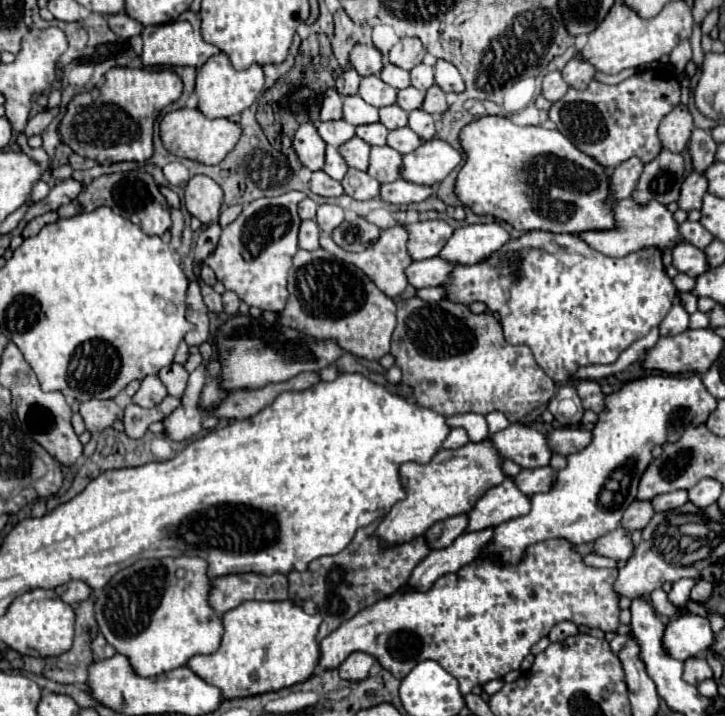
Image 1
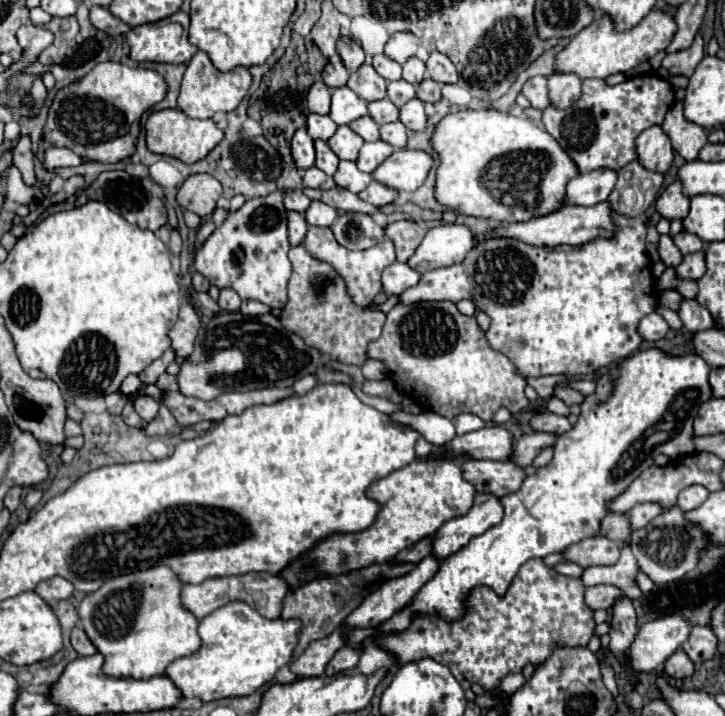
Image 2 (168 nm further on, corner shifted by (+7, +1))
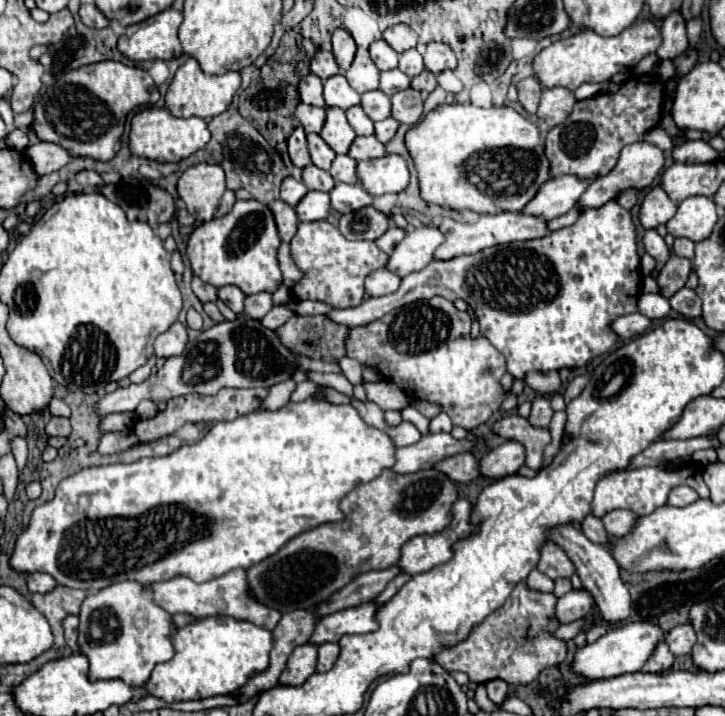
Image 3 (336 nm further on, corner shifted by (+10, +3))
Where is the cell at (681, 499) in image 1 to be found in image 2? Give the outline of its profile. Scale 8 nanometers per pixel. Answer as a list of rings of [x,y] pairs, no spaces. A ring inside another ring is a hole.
[[[644,503],[644,505],[636,505],[636,507],[632,507],[632,509],[626,511],[624,515],[626,515],[628,521],[630,521],[630,529],[636,531],[636,529],[646,527],[646,525],[648,525],[654,517],[658,517],[660,513],[662,513],[660,505],[648,505],[648,503]]]

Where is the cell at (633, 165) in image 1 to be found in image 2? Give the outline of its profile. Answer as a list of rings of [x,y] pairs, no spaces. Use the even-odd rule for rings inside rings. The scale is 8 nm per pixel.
[[[596,169],[586,175],[578,175],[568,181],[566,197],[562,199],[564,205],[580,205],[592,207],[608,199],[608,193],[616,185],[616,171],[610,169]]]

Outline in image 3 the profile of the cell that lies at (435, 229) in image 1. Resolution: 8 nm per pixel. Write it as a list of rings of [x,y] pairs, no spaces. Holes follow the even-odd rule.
[[[389,227],[375,243],[377,243],[377,247],[381,249],[381,251],[385,251],[385,253],[393,253],[393,247],[405,237],[405,229],[401,229],[401,227]]]

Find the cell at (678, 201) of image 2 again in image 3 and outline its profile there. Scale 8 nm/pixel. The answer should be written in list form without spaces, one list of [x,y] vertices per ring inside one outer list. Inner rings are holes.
[[[655,187],[643,199],[639,219],[645,229],[655,229],[657,225],[667,223],[675,213],[677,213],[677,203],[669,199],[663,187]]]

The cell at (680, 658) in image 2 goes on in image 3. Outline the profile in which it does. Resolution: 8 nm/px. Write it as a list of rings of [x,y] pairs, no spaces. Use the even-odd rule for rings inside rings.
[[[661,641],[641,671],[643,673],[663,673],[663,671],[669,671],[673,663],[675,663],[675,655],[669,651],[667,643]]]

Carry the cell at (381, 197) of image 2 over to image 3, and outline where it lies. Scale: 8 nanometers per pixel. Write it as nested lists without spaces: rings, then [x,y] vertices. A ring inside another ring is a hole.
[[[337,183],[333,187],[331,195],[331,207],[339,213],[351,213],[357,211],[361,207],[373,205],[373,195],[369,191],[365,191],[363,185],[345,185],[345,183]]]

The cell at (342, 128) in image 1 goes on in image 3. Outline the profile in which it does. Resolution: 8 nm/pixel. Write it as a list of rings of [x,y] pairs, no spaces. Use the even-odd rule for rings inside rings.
[[[299,103],[295,117],[299,119],[299,123],[307,133],[321,133],[321,127],[325,125],[325,109],[321,107]]]

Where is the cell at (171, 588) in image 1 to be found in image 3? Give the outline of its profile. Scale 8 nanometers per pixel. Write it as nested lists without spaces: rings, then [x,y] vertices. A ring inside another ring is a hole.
[[[121,581],[113,583],[97,593],[89,593],[81,603],[79,611],[79,651],[89,657],[89,679],[121,679],[129,685],[143,687],[155,665],[173,659],[173,633],[177,627],[173,625],[173,615],[159,607],[153,599],[153,589],[137,583],[137,581]]]

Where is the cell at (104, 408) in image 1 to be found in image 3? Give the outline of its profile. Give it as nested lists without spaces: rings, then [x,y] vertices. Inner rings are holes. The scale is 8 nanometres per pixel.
[[[53,399],[53,401],[49,403],[49,411],[51,411],[51,415],[55,415],[55,417],[69,417],[69,415],[71,415],[71,409],[69,409],[69,405],[67,405],[63,399]]]

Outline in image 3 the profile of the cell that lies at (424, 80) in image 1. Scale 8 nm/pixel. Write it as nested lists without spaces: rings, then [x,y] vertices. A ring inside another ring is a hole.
[[[409,49],[409,51],[401,53],[401,55],[399,55],[399,69],[401,69],[403,73],[407,73],[409,77],[419,75],[419,73],[425,69],[423,57],[419,55],[419,51],[417,51],[417,49]]]

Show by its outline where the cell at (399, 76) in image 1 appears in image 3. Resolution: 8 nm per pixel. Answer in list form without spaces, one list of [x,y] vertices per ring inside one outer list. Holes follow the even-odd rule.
[[[383,39],[375,41],[369,47],[369,53],[371,53],[373,63],[379,67],[379,71],[389,71],[389,69],[397,67],[397,53]]]

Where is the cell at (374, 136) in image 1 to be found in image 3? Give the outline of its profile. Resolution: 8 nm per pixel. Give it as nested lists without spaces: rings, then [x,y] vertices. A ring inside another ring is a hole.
[[[359,105],[347,109],[345,113],[347,113],[347,121],[349,121],[349,125],[355,129],[357,135],[373,135],[373,133],[375,133],[375,129],[373,129],[373,121],[365,115],[365,111],[363,111]]]

